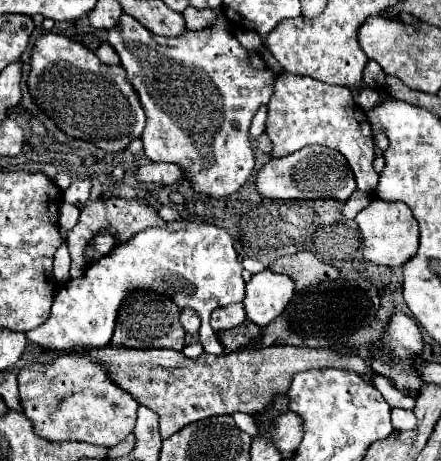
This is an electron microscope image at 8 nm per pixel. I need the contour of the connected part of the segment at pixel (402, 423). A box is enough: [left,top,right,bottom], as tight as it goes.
[392,409,416,431]

